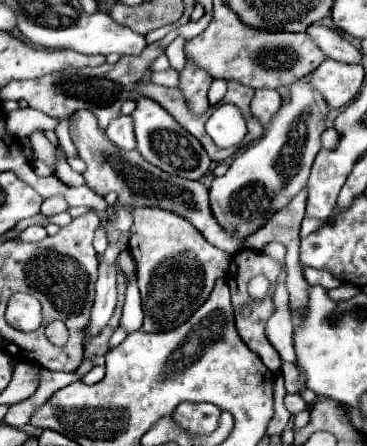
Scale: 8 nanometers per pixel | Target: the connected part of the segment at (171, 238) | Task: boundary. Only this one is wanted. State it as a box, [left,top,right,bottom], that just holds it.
[128,208,230,332]

